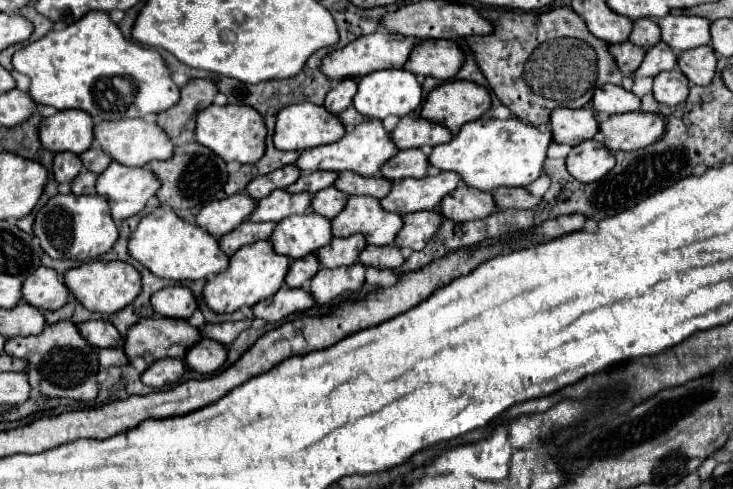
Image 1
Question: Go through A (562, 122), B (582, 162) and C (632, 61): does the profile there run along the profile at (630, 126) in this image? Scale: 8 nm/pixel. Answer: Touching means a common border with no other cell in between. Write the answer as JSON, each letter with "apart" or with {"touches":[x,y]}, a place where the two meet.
{"A":{"touches":[597,126]},"B":{"touches":[603,145]},"C":"apart"}

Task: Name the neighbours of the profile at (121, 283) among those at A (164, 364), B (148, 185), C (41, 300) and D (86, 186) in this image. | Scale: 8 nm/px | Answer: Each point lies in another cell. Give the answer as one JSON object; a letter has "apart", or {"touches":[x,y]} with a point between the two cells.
{"A":"apart","B":"apart","C":{"touches":[65,285]},"D":"apart"}

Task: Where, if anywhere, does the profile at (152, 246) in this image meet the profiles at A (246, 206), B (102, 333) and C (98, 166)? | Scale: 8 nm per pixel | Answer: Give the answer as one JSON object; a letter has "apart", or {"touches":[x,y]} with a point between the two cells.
{"A":{"touches":[205,231]},"B":"apart","C":"apart"}

